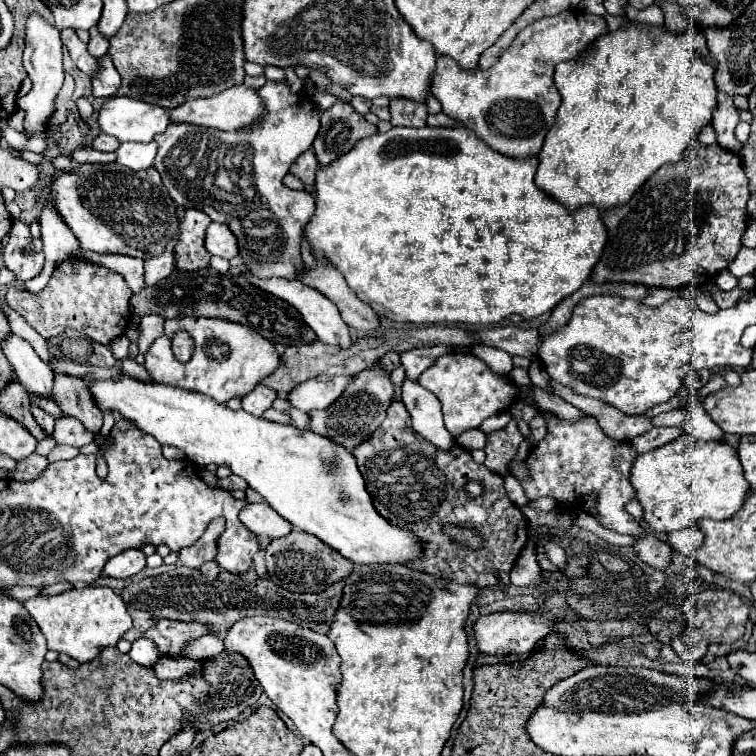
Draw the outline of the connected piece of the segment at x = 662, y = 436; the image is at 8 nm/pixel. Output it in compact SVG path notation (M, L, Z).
M653 427L645 435L639 435L637 439L633 439L631 447L641 455L641 453L653 451L661 445L667 445L667 443L675 441L677 437L681 437L681 435L683 435L683 429L679 429L679 427Z

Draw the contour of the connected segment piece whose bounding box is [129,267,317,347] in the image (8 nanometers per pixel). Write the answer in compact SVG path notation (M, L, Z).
M205 267L201 271L177 271L163 279L155 287L143 287L141 293L133 295L131 311L135 315L147 315L157 313L165 319L175 317L221 317L231 323L241 323L247 327L253 327L261 337L269 339L271 343L281 343L285 347L299 347L305 343L317 341L317 335L313 335L313 329L289 307L289 303L281 299L273 299L273 295L265 295L259 287L253 287L243 275L229 275L229 273L217 273L211 271L211 267Z

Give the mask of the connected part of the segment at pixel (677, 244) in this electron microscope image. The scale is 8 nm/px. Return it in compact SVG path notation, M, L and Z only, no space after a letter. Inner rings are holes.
M693 141L685 159L679 163L669 163L661 167L633 197L627 205L601 213L607 227L607 245L601 259L593 267L593 283L633 283L645 287L669 287L677 289L683 285L707 285L717 275L717 271L727 269L741 249L741 237L745 233L749 201L749 183L743 173L741 157L737 153L725 151L719 145L707 147Z

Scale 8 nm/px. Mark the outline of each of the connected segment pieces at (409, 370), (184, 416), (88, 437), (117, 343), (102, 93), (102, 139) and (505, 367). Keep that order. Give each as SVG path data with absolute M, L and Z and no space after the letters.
M435 345L435 347L419 347L419 349L411 349L411 351L401 353L401 365L405 369L407 379L419 381L421 373L425 369L429 369L437 361L439 355L445 355L451 351L453 349L447 345Z
M121 373L117 379L105 379L105 381L101 381L101 379L89 379L89 377L85 377L85 381L87 381L87 385L89 385L89 393L91 393L91 397L93 397L93 403L95 403L103 413L105 413L105 411L111 411L111 413L121 415L123 419L129 419L129 421L135 423L141 431L145 431L145 433L149 433L149 435L153 435L153 437L157 437L157 441L159 441L161 445L173 445L173 447L181 449L181 451L187 455L187 459L191 459L193 463L199 463L199 465L203 465L203 467L209 465L209 463L227 465L235 475L243 477L243 479L249 483L251 489L255 489L261 497L265 497L265 501L267 501L283 519L287 519L295 529L315 535L317 539L321 539L325 545L333 547L337 553L341 553L341 555L343 555L345 559L349 559L351 563L355 563L355 565L371 565L371 563L407 565L407 563L411 563L411 561L421 559L421 545L419 545L419 539L417 539L415 535L411 535L411 531L405 531L405 529L399 529L397 525L391 525L385 517L381 517L381 515L375 511L373 501L371 501L371 497L369 497L369 493L367 493L367 489L365 489L365 481L363 481L363 477L361 477L361 473L359 473L359 469L357 469L357 465L355 465L355 457L353 457L345 447L333 443L331 439L321 437L321 435L313 433L313 431L309 431L309 429L297 429L295 425L281 425L281 423L267 421L267 419L263 419L263 417L249 415L249 413L243 411L243 409L241 409L241 411L233 411L233 409L229 409L229 407L217 403L215 399L209 399L207 395L201 395L201 393L197 393L197 391L185 391L185 389L179 389L179 387L173 387L173 385L167 385L167 383L157 383L157 381L147 381L147 383L145 383L145 381L139 381L139 379L135 379L135 377L127 375L127 373Z
M59 417L55 421L55 431L53 431L53 437L57 439L57 443L61 445L71 445L71 447L83 447L87 443L91 443L95 439L95 433L87 431L77 419L73 417Z
M123 335L121 339L113 339L113 343L109 343L109 349L113 351L113 357L117 361L129 359L129 339L127 339L127 335Z
M109 53L99 57L97 59L97 75L91 77L91 91L93 91L93 97L111 97L119 85L121 85L121 77L117 73L117 69L113 67L111 59L109 59Z
M101 133L101 135L97 135L97 137L93 139L91 147L97 149L97 151L117 151L119 141L113 139L113 137L109 137L109 135L105 135L105 133Z
M475 345L475 347L471 347L471 353L475 357L479 357L481 361L485 361L491 369L495 369L495 373L509 373L513 369L511 355L507 355L501 349L485 347L485 345Z

